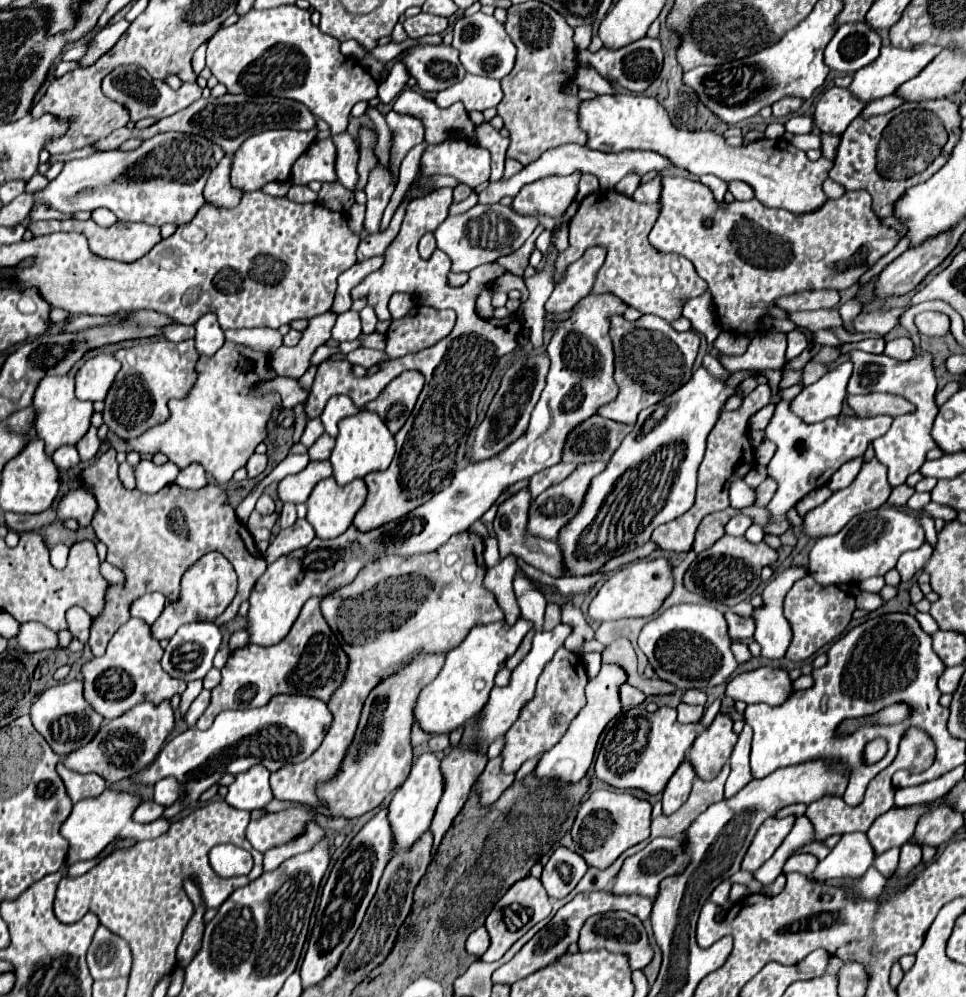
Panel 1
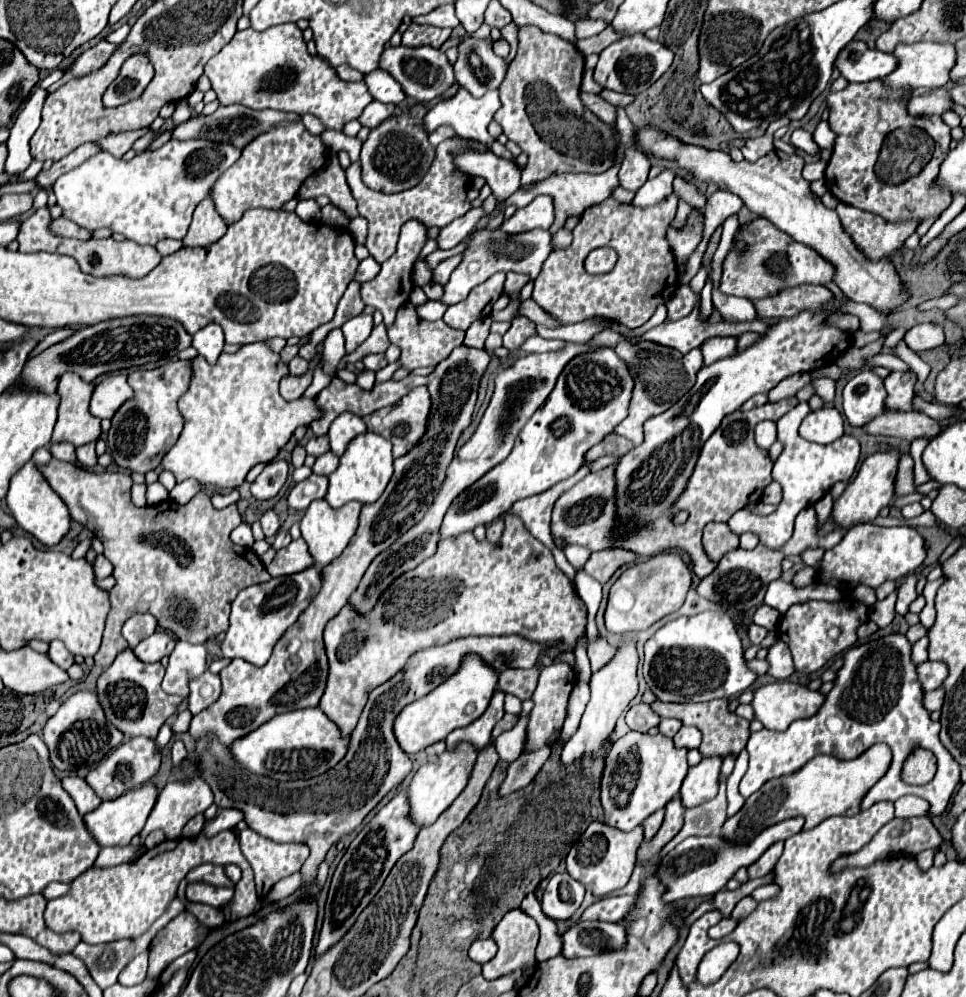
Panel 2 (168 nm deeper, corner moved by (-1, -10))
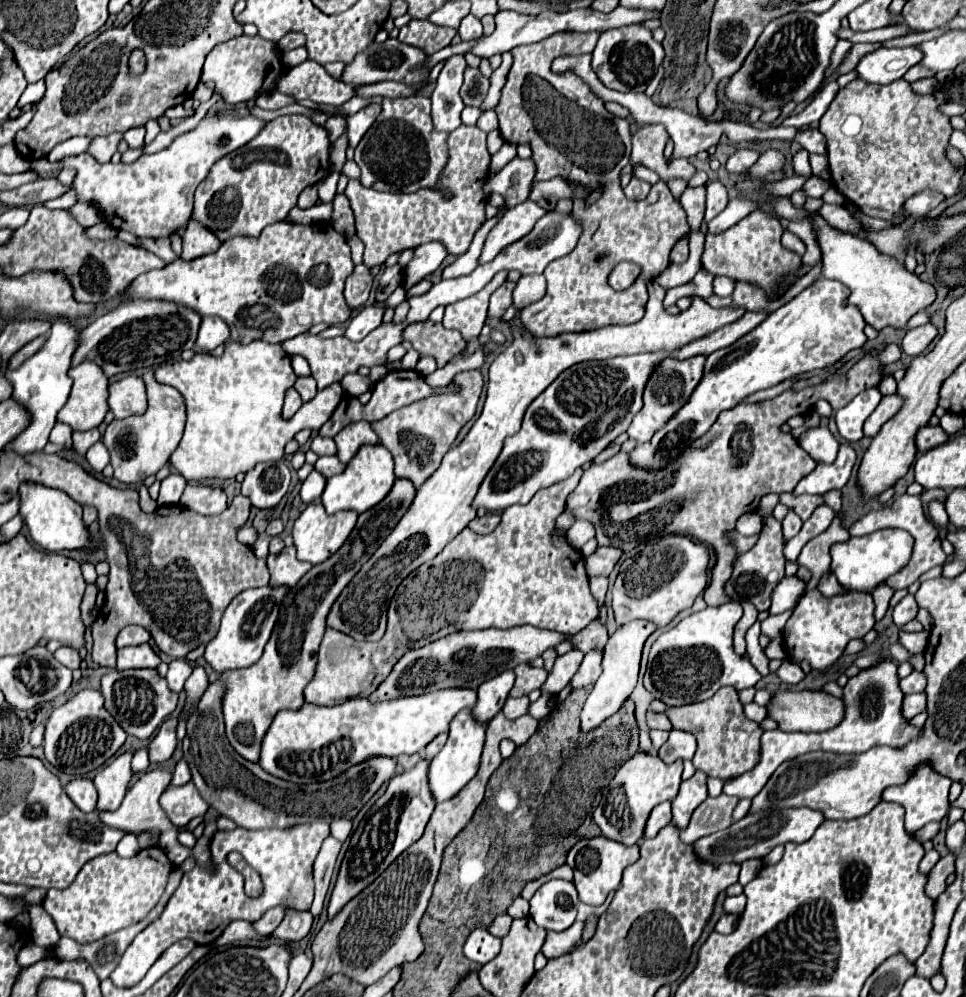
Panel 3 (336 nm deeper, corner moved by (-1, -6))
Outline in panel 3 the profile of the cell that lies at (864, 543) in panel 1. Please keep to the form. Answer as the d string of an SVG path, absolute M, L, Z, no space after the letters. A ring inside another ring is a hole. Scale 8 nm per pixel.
M883 528L865 536L851 536L847 542L831 546L831 572L849 590L873 590L879 582L905 568L913 554L913 536L905 530Z

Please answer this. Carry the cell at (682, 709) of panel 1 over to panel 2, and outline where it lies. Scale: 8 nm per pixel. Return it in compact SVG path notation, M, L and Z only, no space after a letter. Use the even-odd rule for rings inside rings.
M683 726L673 736L673 744L675 744L675 748L687 748L687 750L699 748L699 744L701 744L701 732L697 728L693 728L693 726Z

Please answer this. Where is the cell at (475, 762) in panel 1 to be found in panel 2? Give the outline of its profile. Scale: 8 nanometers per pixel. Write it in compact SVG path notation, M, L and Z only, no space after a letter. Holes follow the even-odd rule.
M495 688L493 692L493 698L489 702L489 708L475 720L471 722L469 726L463 726L463 728L457 728L453 730L449 736L447 736L447 748L453 748L457 742L461 740L467 740L471 742L477 750L485 748L491 740L491 730L493 726L503 718L503 698L505 698L505 692Z

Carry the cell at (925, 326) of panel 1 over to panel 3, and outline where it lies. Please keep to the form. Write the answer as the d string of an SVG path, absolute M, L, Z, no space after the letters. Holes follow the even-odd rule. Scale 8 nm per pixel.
M925 324L913 330L907 330L905 338L903 338L903 352L911 354L911 356L919 356L921 352L925 352L925 348L933 342L933 338L937 336L937 328L933 324Z

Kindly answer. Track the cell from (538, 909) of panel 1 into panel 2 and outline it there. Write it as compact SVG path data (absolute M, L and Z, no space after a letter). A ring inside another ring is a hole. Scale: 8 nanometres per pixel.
M521 908L507 912L503 916L503 920L497 924L497 928L493 930L491 938L497 942L499 950L497 950L493 960L483 964L483 978L485 980L497 980L497 978L507 976L507 974L515 974L515 980L519 980L521 974L523 974L521 970L535 964L535 948L537 948L537 940L539 940L539 926Z

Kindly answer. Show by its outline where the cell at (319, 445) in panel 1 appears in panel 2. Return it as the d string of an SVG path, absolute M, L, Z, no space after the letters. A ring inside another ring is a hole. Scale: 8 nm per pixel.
M327 452L323 456L319 456L313 464L313 472L315 474L323 474L323 476L329 476L331 472L335 472L339 466L339 458L333 454L333 452Z

